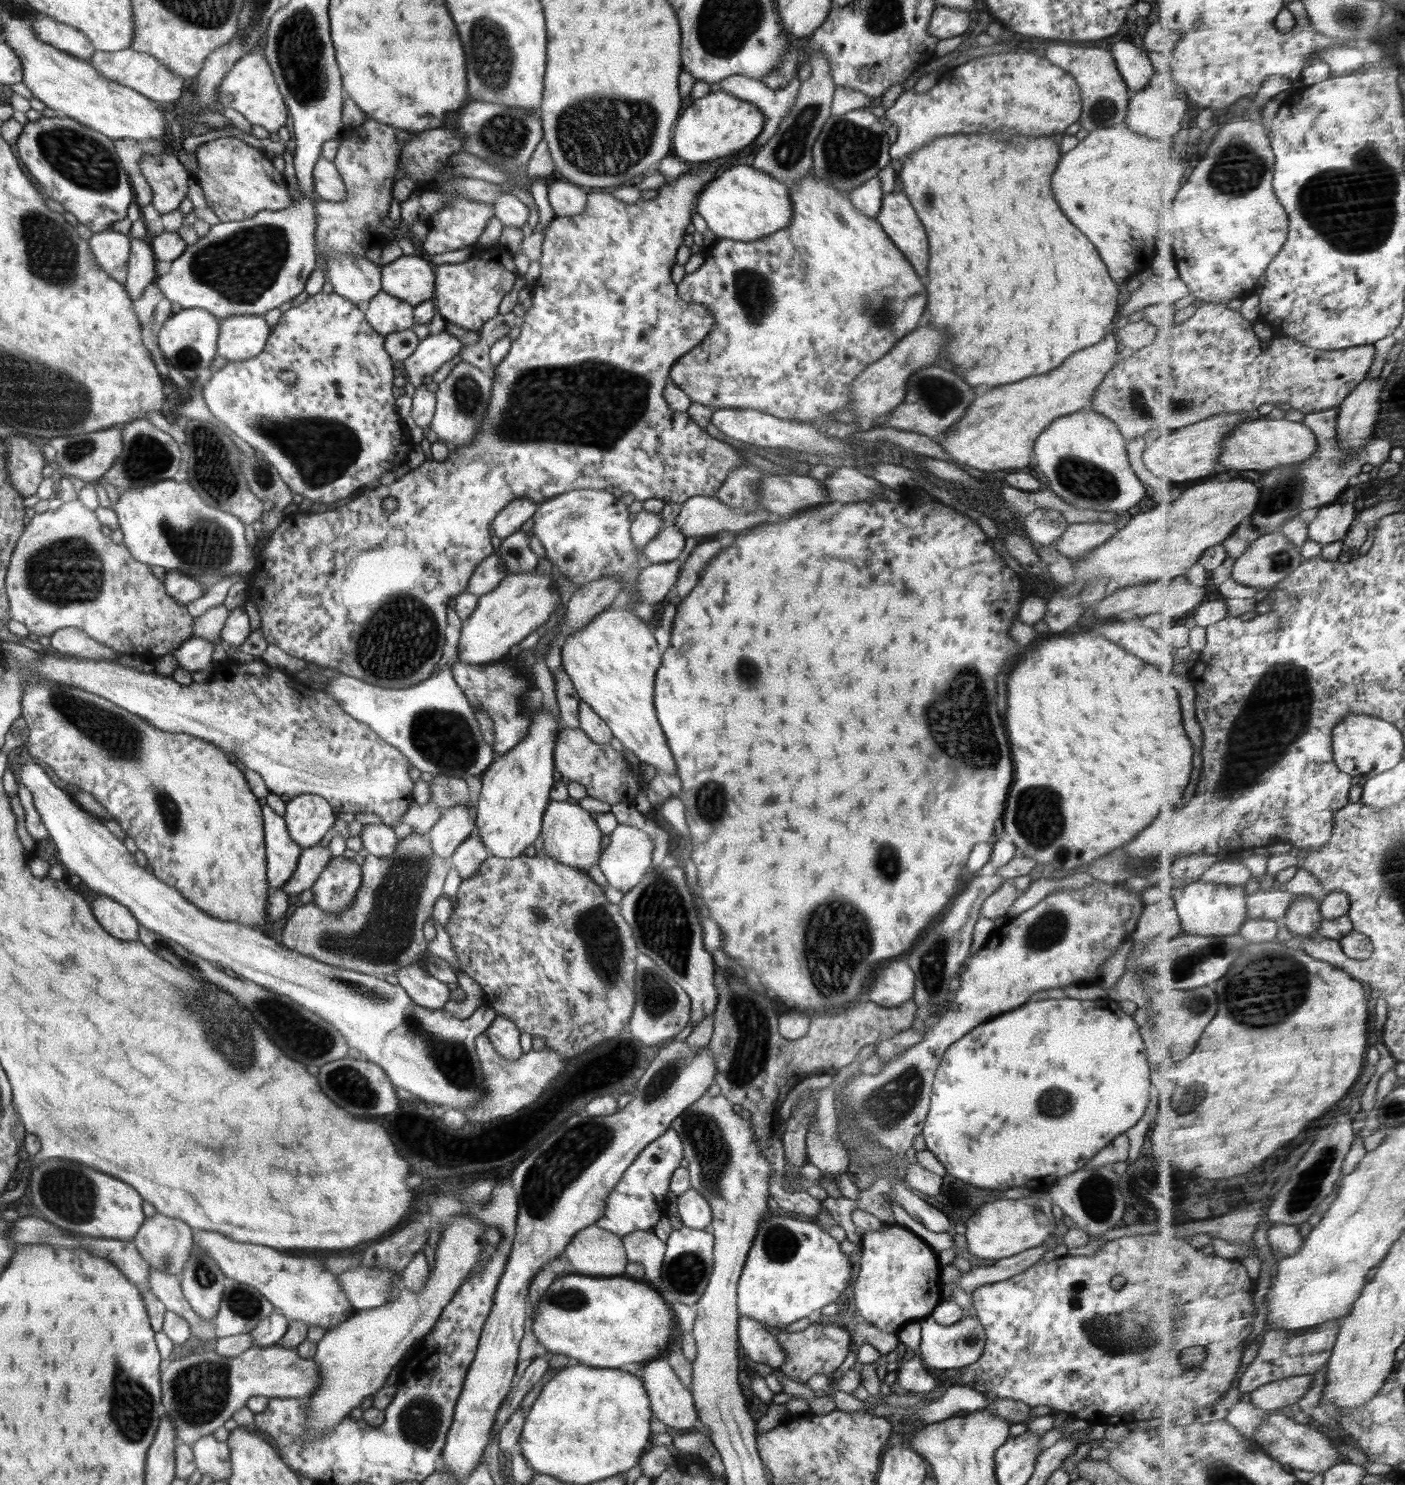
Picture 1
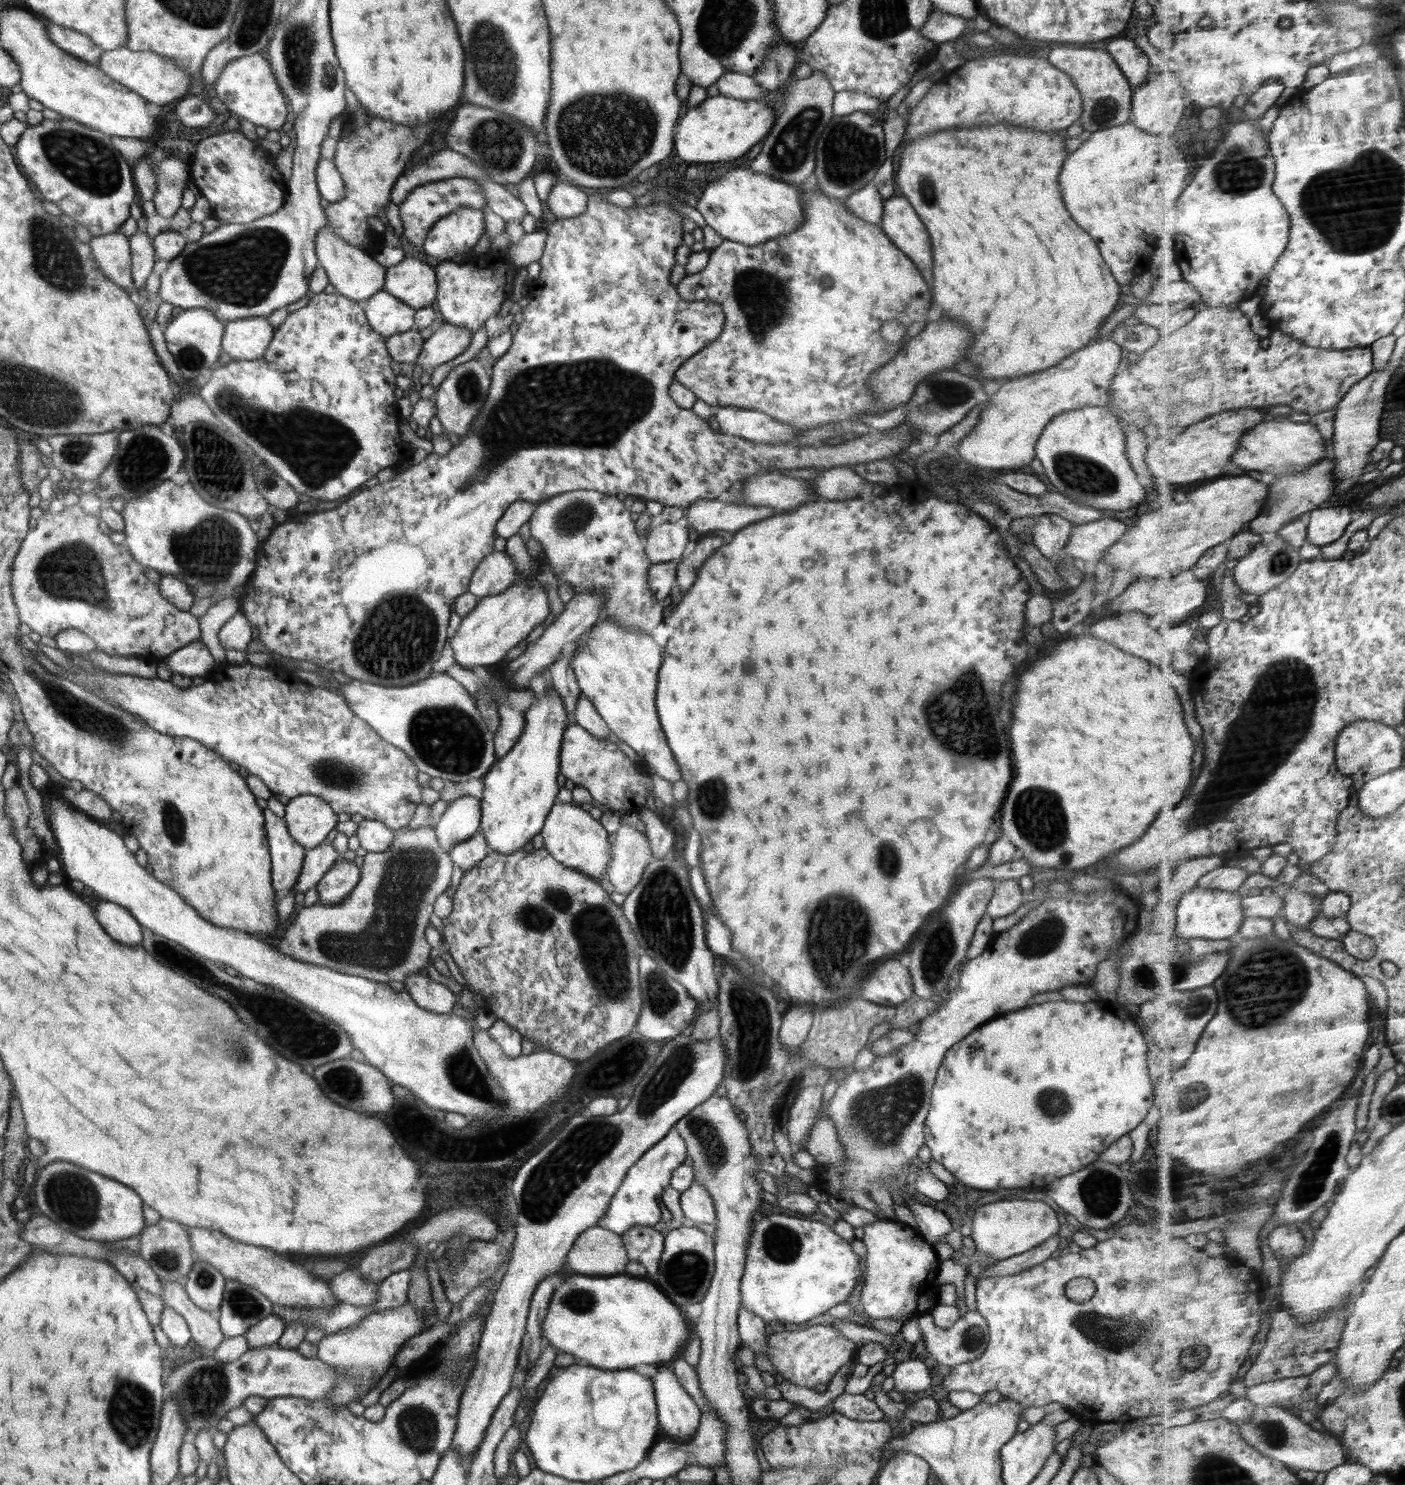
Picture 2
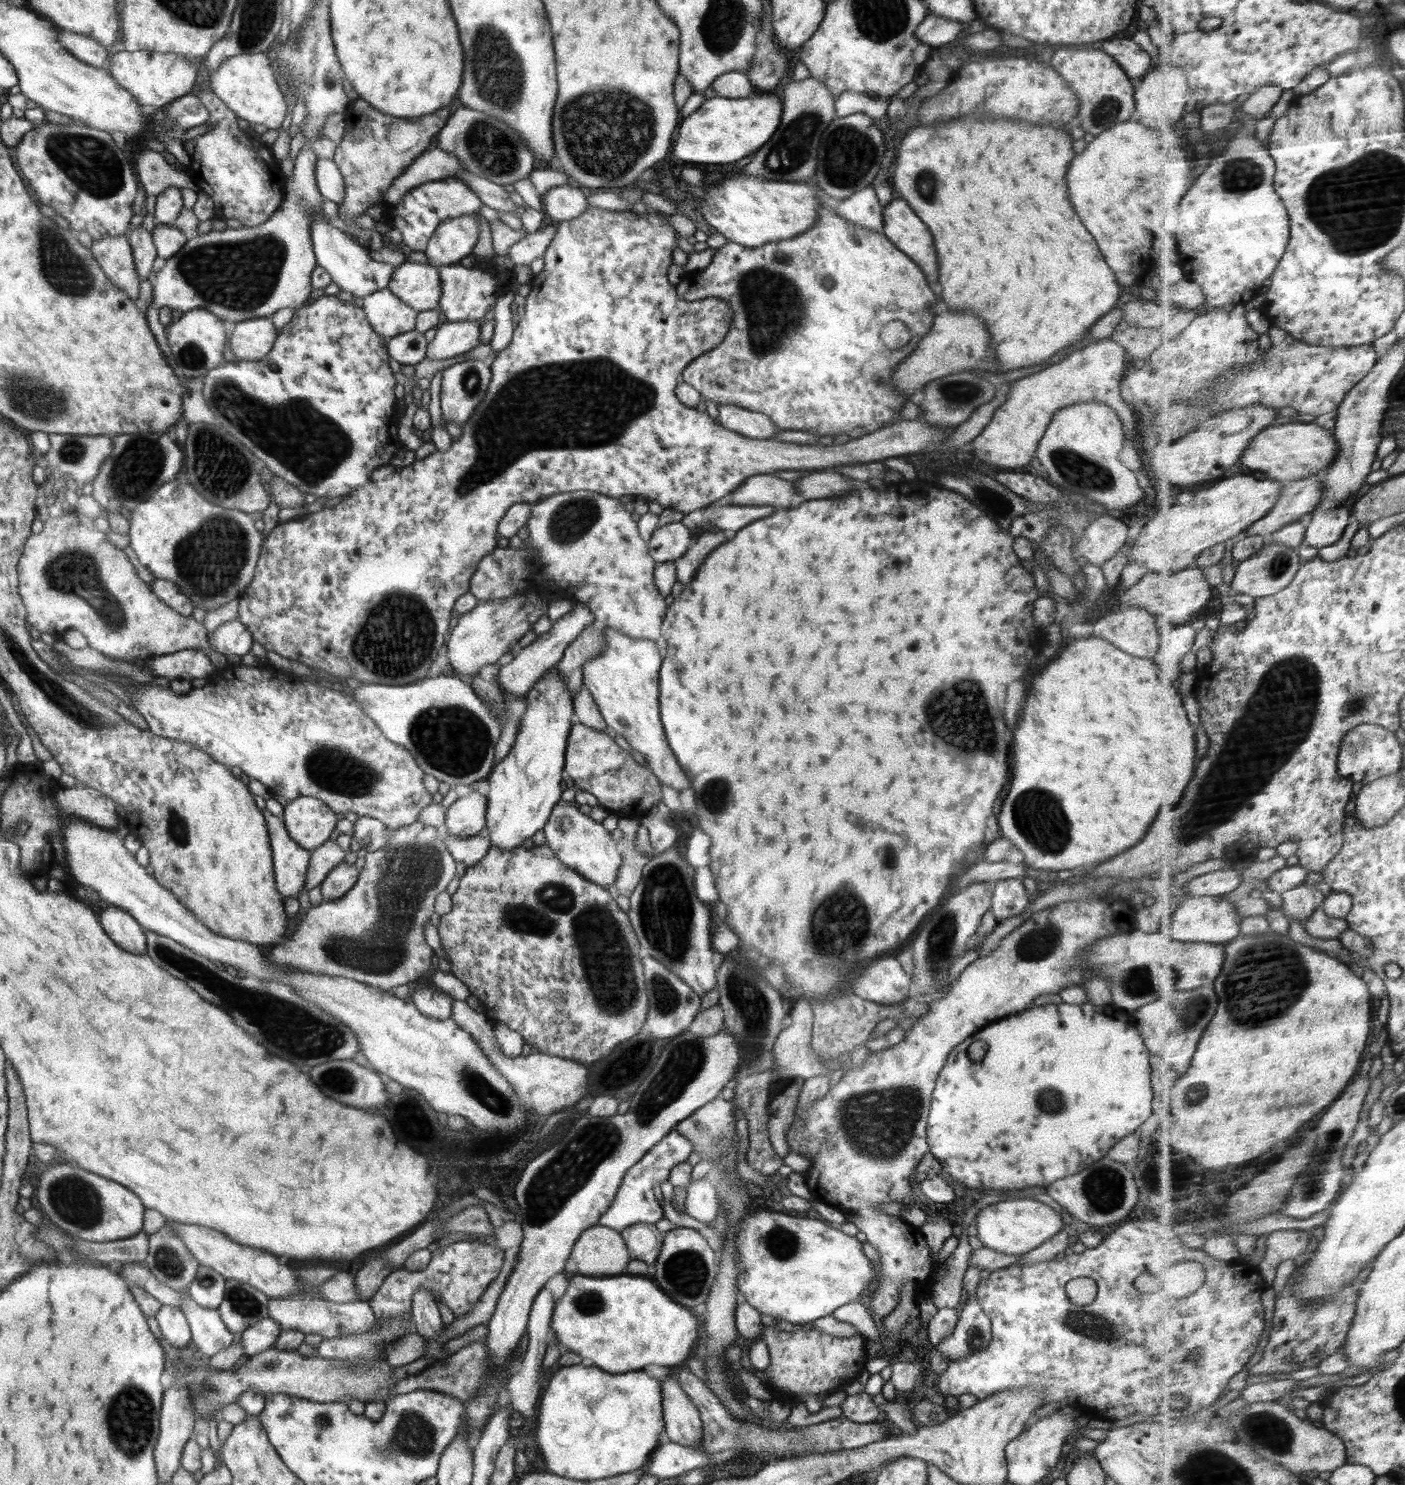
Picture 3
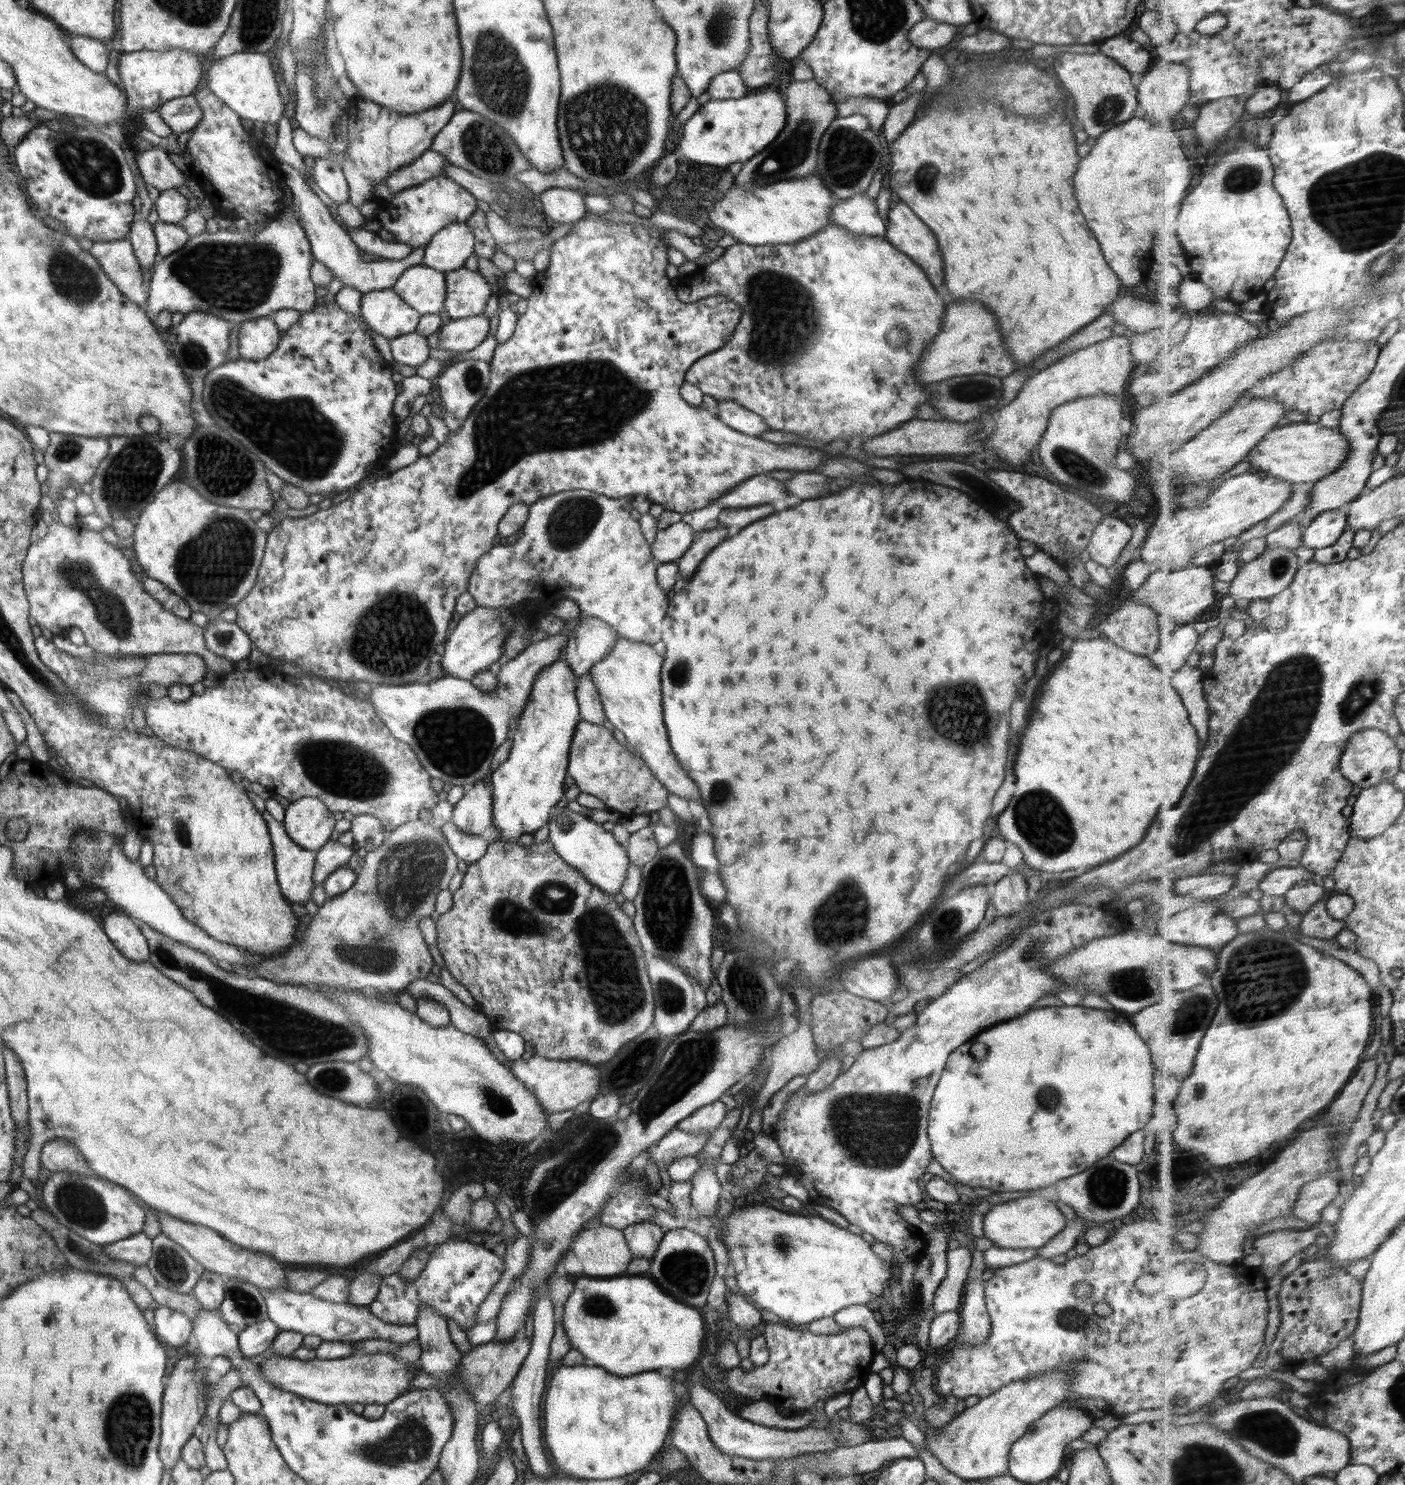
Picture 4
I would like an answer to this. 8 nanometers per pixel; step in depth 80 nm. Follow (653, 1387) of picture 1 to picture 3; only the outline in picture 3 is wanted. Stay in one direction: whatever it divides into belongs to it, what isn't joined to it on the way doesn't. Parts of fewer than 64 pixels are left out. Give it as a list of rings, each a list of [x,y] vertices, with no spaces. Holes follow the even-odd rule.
[[[676,1376],[662,1380],[662,1420],[670,1442],[699,1446],[703,1435],[700,1412],[684,1392]]]

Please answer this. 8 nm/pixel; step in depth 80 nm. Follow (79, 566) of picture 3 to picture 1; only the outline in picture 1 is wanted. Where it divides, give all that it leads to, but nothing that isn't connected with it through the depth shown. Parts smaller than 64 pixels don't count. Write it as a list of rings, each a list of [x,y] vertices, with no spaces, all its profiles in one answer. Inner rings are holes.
[[[78,499],[64,502],[56,511],[48,509],[32,518],[30,523],[25,526],[22,536],[14,547],[5,576],[5,590],[6,596],[8,596],[11,618],[16,622],[22,622],[30,633],[37,634],[39,637],[52,636],[59,628],[74,627],[83,630],[90,638],[97,640],[100,644],[105,644],[108,648],[120,652],[120,654],[136,652],[136,654],[144,655],[147,653],[161,657],[172,652],[191,637],[194,624],[193,616],[187,611],[185,605],[178,604],[172,596],[167,595],[165,584],[154,577],[150,565],[138,562],[123,544],[116,544],[109,536],[106,536],[101,531],[101,525],[95,511],[84,507]]]

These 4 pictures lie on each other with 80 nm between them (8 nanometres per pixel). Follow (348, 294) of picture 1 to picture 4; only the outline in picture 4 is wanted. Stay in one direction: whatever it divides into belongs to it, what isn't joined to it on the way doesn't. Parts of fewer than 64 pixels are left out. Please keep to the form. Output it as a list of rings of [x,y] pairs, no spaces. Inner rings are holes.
[[[286,163],[280,164],[278,171],[282,175],[282,182],[293,192],[293,215],[305,230],[311,244],[313,258],[321,262],[329,271],[334,273],[345,285],[352,286],[362,294],[367,292],[391,289],[398,277],[411,266],[418,265],[425,254],[426,246],[418,246],[402,260],[385,259],[379,261],[364,261],[361,251],[354,244],[352,237],[341,224],[338,224],[330,208],[327,207],[314,191],[307,185],[301,172]]]

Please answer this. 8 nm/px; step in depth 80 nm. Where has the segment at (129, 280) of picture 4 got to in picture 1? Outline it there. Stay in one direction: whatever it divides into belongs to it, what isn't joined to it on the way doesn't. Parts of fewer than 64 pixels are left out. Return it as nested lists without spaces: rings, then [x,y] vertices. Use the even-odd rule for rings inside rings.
[[[108,230],[94,233],[88,241],[100,268],[110,278],[124,285],[127,279],[131,239],[122,233]]]

